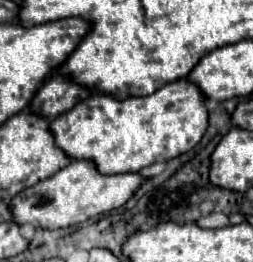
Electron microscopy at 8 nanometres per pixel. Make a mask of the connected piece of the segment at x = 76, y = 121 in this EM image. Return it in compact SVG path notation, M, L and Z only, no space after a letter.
M178 79L166 83L164 87L156 89L152 95L146 97L128 97L124 101L116 101L104 93L92 93L70 111L54 117L50 121L50 131L54 135L54 143L62 149L70 159L92 161L102 175L116 175L116 173L138 173L140 169L156 163L174 159L186 151L190 151L204 135L208 127L208 111L204 107L202 93L198 87L186 79Z

